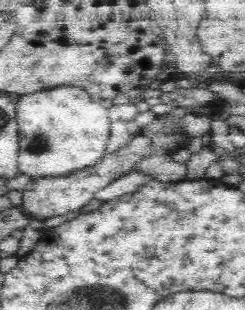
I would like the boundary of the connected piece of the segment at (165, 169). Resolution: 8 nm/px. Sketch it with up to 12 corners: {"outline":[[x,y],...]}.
{"outline":[[149,157],[136,170],[161,183],[185,179],[183,159]]}

